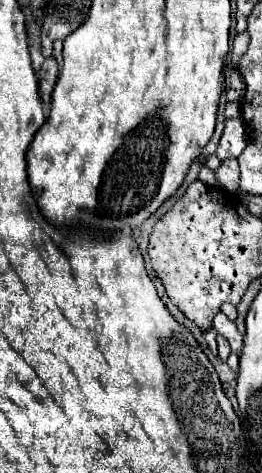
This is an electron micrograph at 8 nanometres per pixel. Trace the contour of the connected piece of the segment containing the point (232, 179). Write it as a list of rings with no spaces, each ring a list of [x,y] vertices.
[[[228,158],[222,162],[222,166],[216,170],[218,176],[218,184],[224,190],[236,192],[238,190],[238,178],[240,178],[240,168],[238,168],[238,160],[236,158]]]

